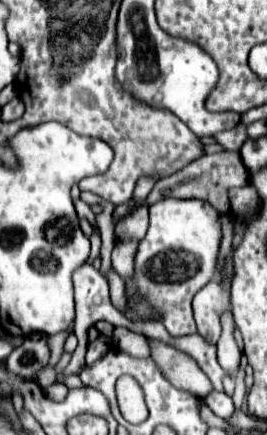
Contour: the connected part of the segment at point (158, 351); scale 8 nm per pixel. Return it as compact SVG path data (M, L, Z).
M152 341L150 349L152 349L152 359L156 361L164 379L168 379L168 383L174 385L176 389L190 391L196 397L204 397L212 389L210 381L196 367L196 363L190 355L186 355L170 345L164 345L162 341Z

